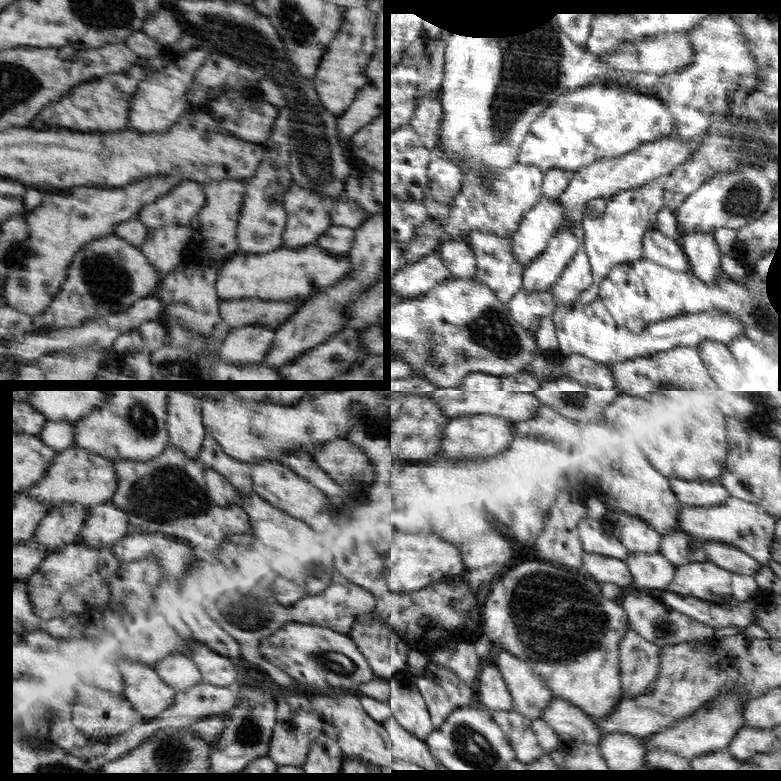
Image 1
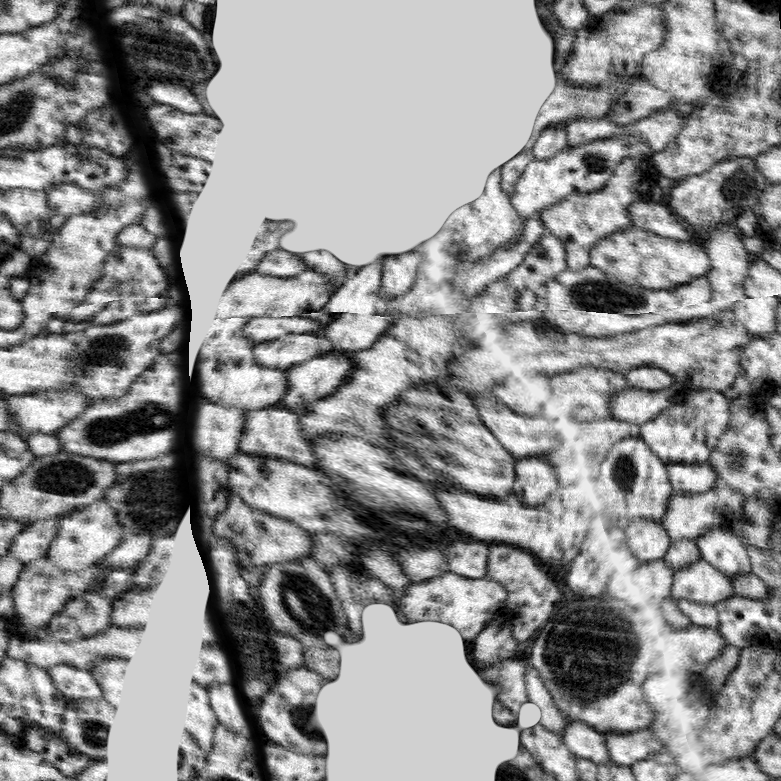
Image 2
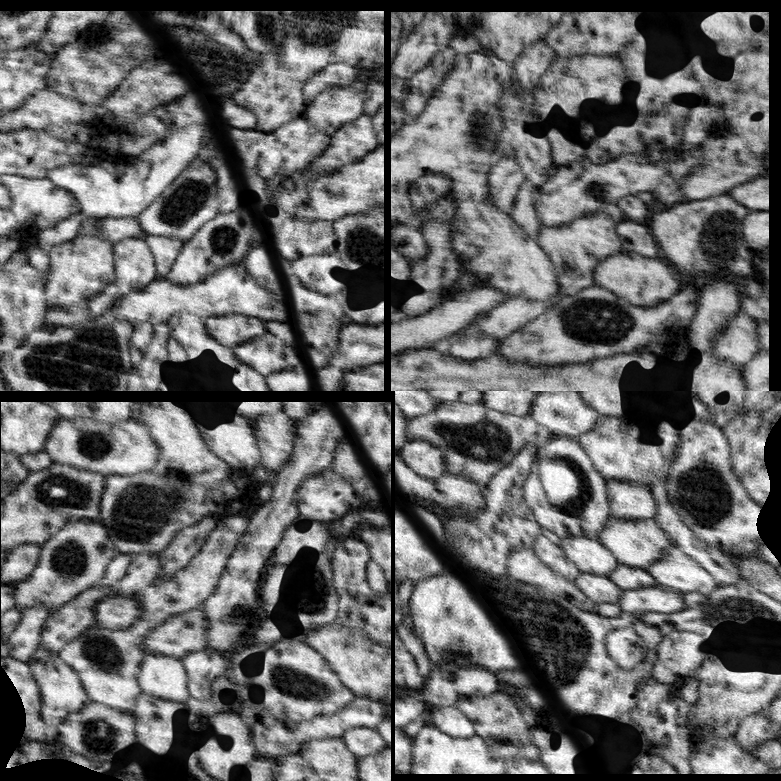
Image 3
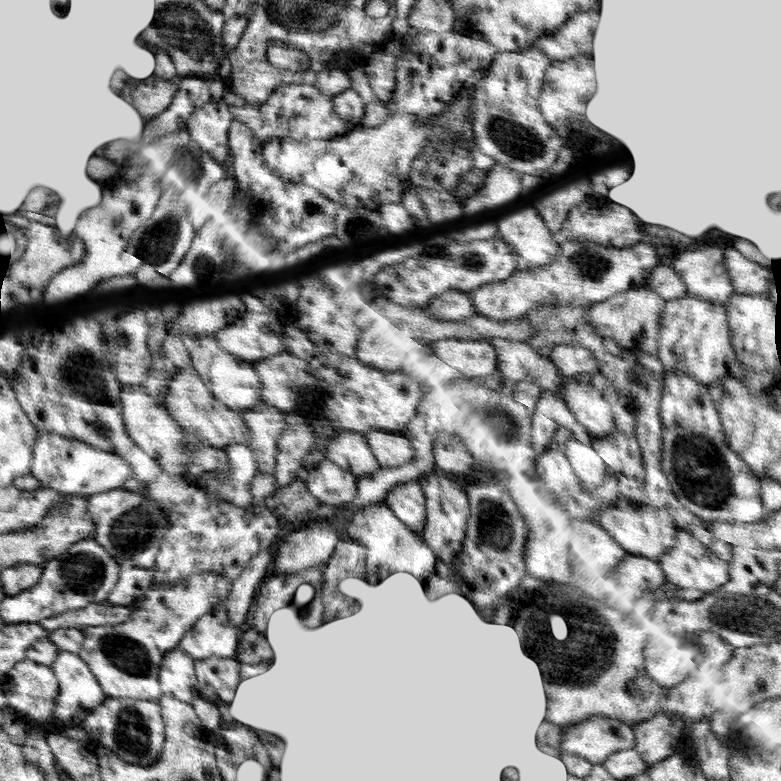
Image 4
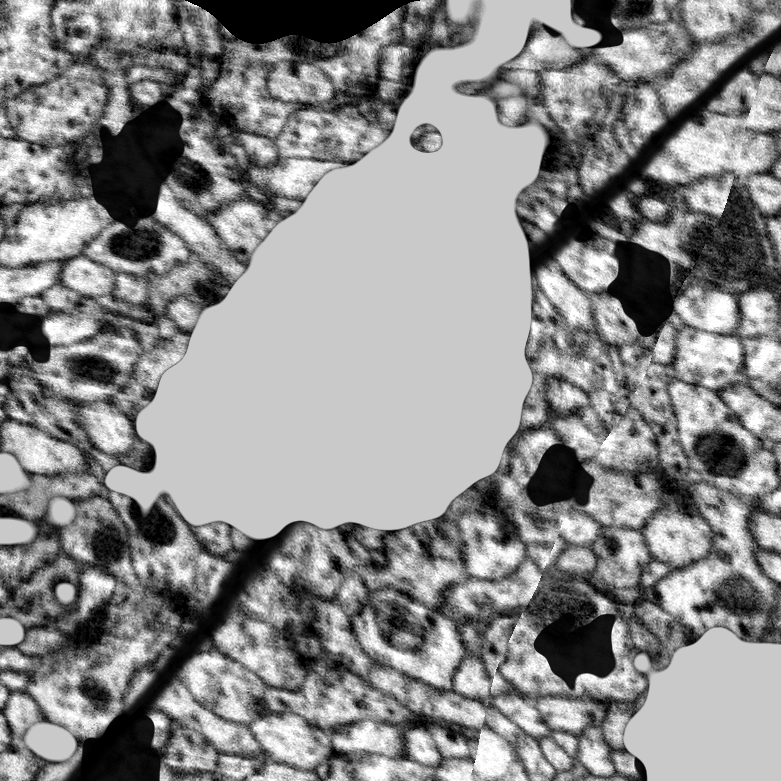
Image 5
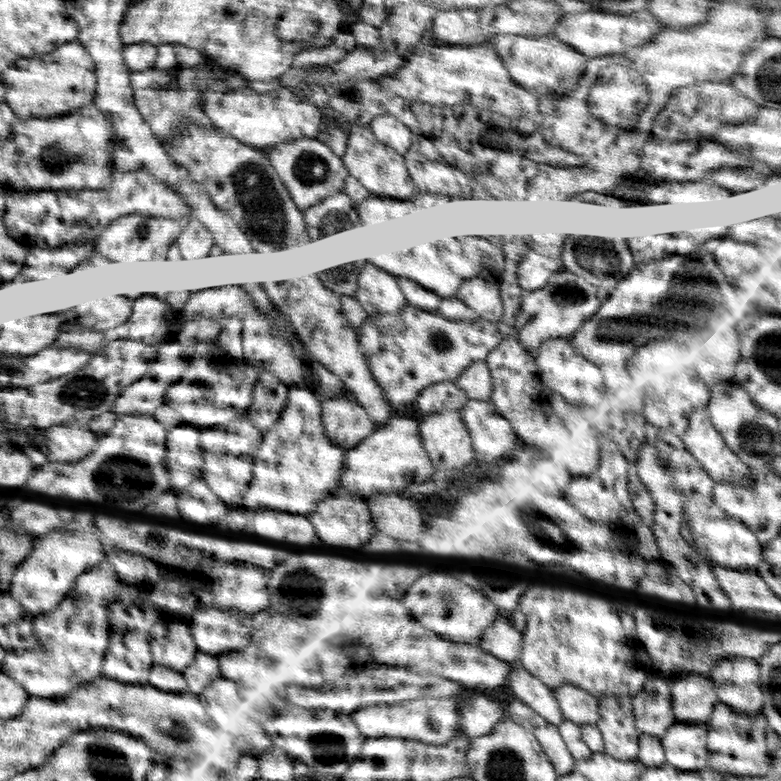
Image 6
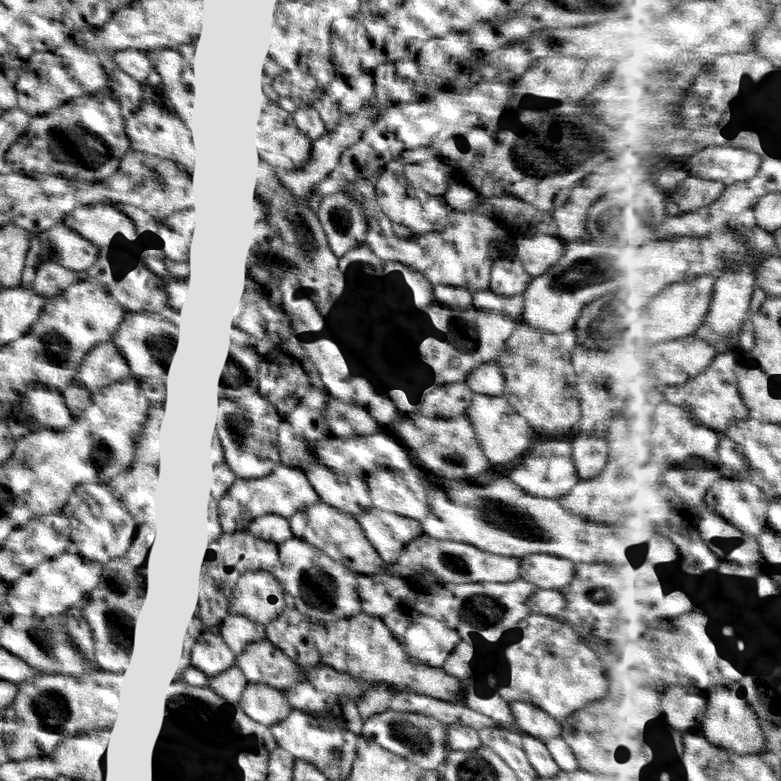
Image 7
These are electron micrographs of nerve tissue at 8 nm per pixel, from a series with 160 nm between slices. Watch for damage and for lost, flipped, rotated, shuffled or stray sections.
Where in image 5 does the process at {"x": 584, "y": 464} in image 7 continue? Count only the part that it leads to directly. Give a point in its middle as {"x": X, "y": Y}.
{"x": 582, "y": 432}

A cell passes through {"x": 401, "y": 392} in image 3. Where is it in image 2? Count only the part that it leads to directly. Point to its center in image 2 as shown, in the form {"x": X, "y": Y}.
{"x": 518, "y": 436}

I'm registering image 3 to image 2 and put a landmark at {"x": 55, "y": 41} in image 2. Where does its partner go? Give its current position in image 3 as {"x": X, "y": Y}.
{"x": 79, "y": 45}

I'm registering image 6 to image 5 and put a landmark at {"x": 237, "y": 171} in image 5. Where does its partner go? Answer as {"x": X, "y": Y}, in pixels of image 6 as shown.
{"x": 229, "y": 120}

